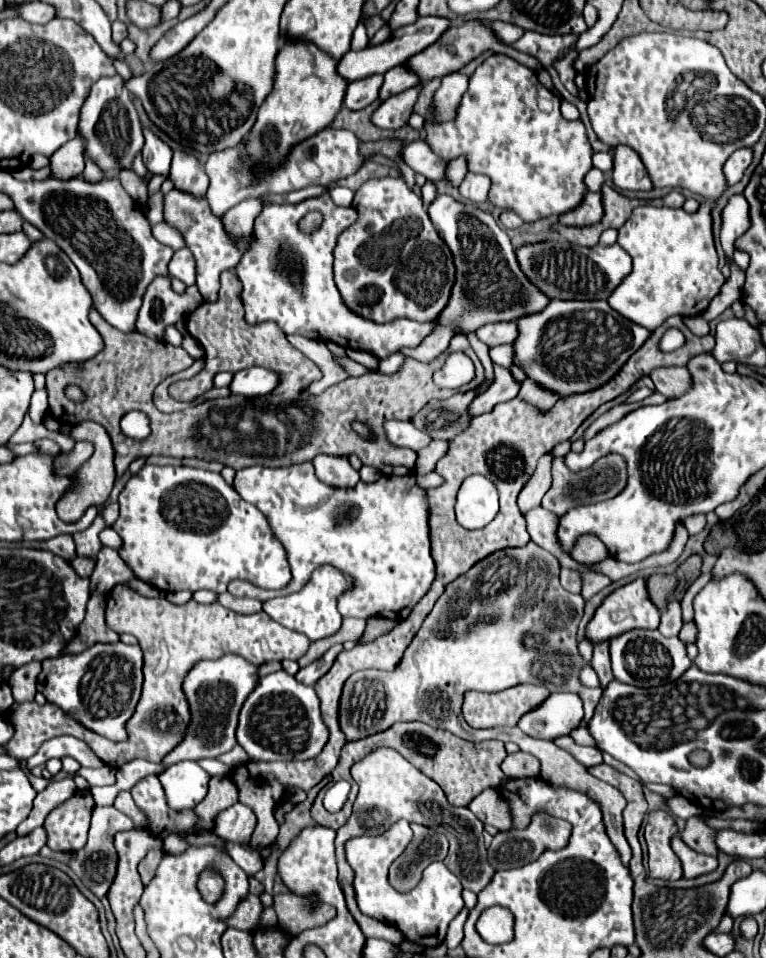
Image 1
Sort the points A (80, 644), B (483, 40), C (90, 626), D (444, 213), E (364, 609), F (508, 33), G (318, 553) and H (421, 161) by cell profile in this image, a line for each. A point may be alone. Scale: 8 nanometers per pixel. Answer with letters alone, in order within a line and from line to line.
A C
B
D
E G
F
H

